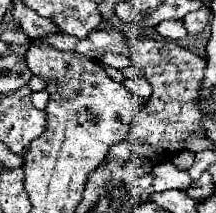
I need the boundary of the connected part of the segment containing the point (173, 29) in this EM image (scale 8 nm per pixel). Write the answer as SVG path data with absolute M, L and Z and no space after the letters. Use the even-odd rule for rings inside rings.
M162 21L156 27L156 33L162 35L164 39L182 39L182 37L186 37L186 29L184 29L182 21Z

